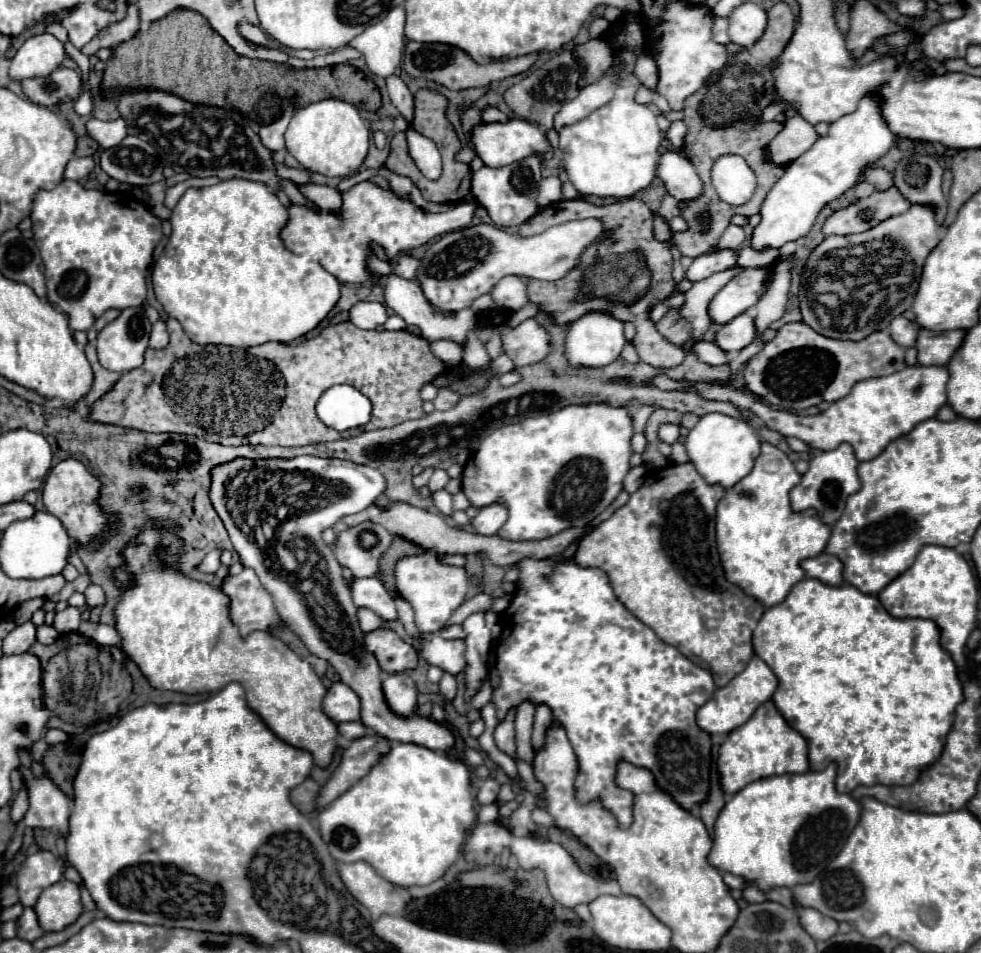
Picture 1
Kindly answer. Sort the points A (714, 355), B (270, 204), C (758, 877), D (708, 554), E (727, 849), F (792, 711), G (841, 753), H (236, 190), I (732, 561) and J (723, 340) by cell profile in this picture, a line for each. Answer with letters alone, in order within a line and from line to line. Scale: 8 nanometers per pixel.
A
B H
C E
D
F G
I
J

